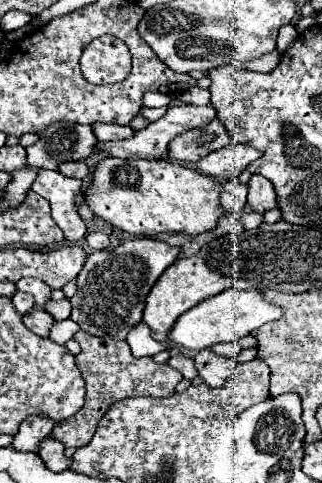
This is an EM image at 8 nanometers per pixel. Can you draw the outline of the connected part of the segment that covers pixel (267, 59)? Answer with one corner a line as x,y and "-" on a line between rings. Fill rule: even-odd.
275,49
273,53
265,55
263,59
257,59
257,61
249,61
249,63
243,63
243,67
247,71
259,71
259,73
271,73
281,61
281,53

